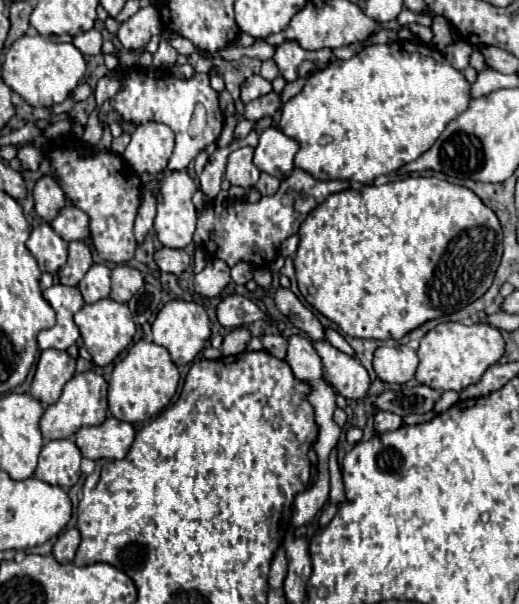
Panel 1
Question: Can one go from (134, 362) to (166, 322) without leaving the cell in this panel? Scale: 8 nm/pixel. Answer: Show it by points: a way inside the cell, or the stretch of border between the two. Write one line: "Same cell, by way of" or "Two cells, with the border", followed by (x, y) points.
Two cells, with the border (150, 338), (157, 345), (165, 347), (169, 351), (173, 363), (178, 366)

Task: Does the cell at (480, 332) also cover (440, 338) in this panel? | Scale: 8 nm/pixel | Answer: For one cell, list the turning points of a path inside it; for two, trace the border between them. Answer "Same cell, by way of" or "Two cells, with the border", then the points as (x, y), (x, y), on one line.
Same cell, by way of (463, 332)

